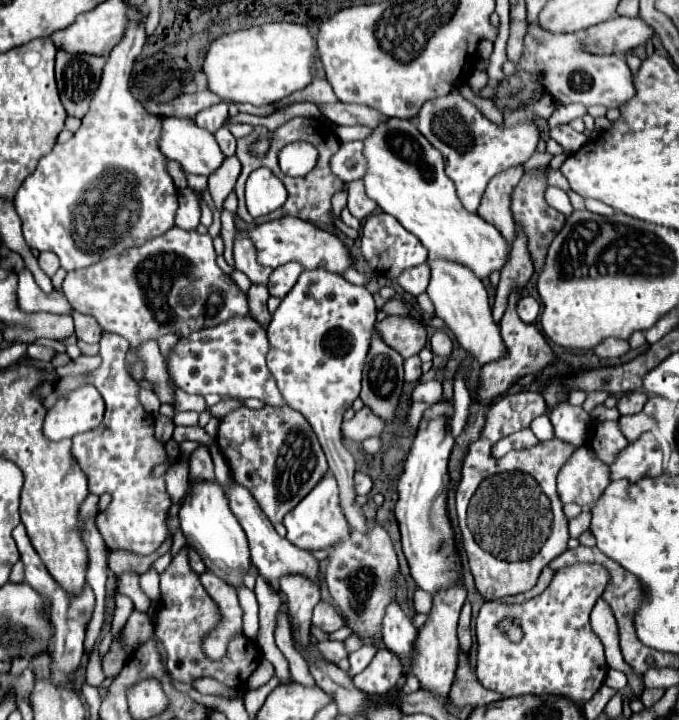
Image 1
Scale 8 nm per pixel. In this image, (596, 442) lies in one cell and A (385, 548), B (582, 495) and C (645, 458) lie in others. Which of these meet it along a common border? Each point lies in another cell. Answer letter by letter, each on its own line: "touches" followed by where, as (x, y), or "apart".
A: apart
B: touches (597, 455)
C: touches (617, 454)

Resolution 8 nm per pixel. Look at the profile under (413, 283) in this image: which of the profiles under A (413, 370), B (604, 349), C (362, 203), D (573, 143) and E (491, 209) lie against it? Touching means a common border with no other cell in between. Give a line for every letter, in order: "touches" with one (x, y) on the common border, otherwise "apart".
A: apart
B: apart
C: apart
D: apart
E: apart

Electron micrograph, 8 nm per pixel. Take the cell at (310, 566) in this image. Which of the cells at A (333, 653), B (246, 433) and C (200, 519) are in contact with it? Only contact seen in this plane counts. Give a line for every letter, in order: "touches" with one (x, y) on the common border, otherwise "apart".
A: apart
B: touches (253, 498)
C: touches (239, 524)

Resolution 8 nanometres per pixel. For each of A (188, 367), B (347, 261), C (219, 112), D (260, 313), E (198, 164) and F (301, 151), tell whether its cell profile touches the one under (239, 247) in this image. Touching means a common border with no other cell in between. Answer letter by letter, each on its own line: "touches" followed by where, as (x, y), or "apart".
A: apart
B: touches (256, 251)
C: apart
D: touches (260, 283)
E: apart
F: apart

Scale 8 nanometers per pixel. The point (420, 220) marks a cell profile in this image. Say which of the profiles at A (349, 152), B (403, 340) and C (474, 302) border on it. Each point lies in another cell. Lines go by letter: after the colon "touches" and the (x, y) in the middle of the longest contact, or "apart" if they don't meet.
A: touches (365, 161)
B: apart
C: touches (458, 263)

